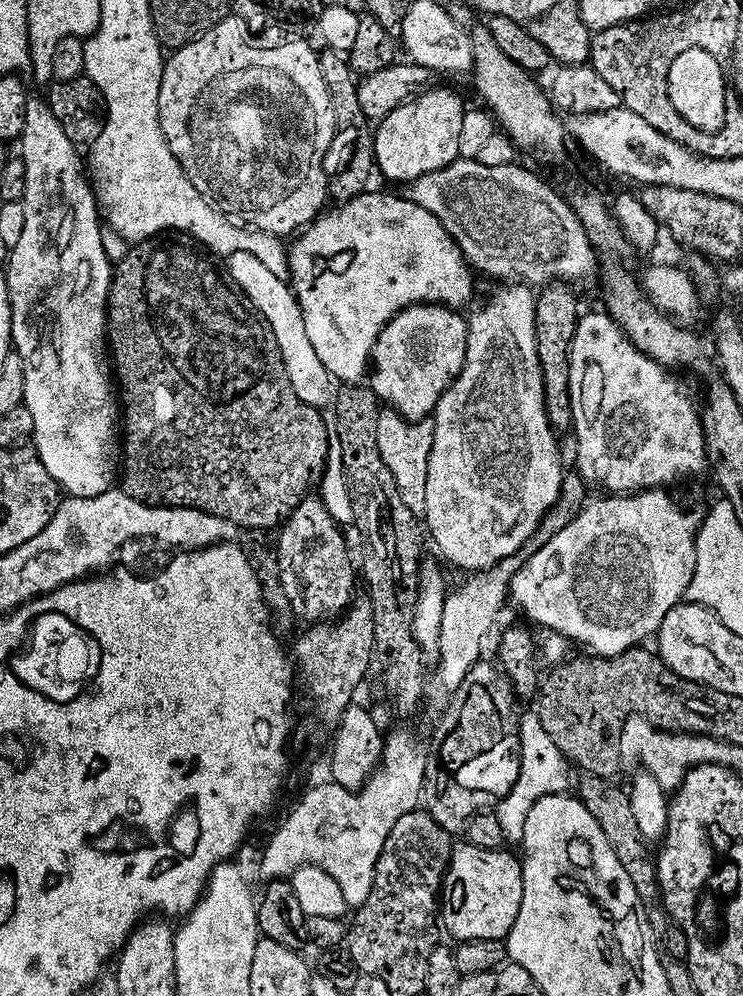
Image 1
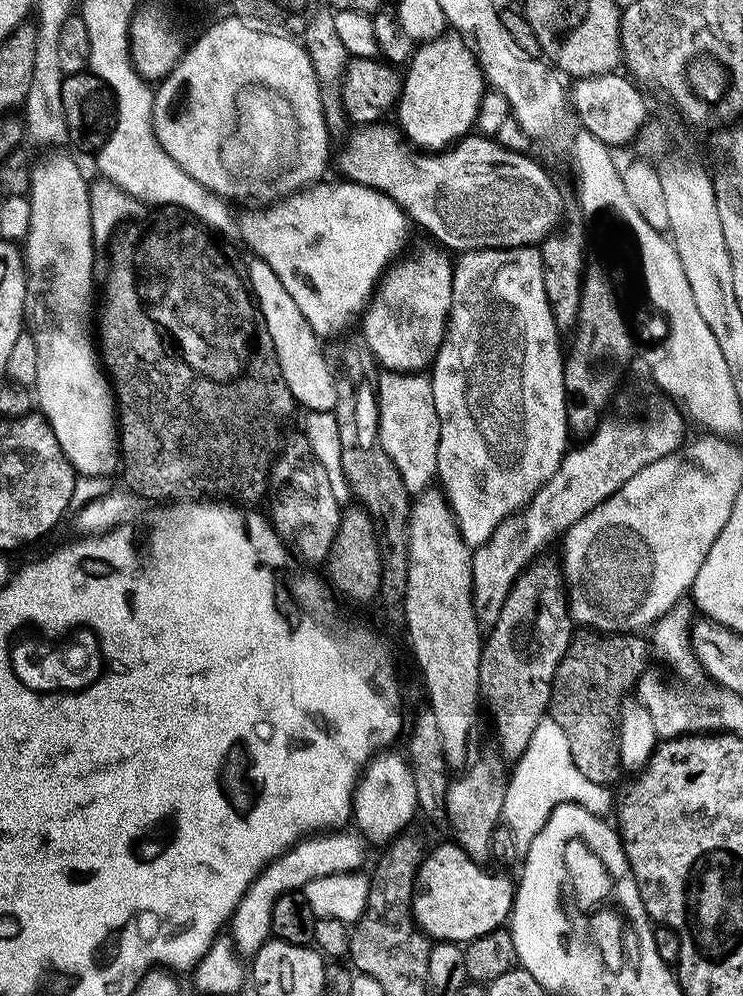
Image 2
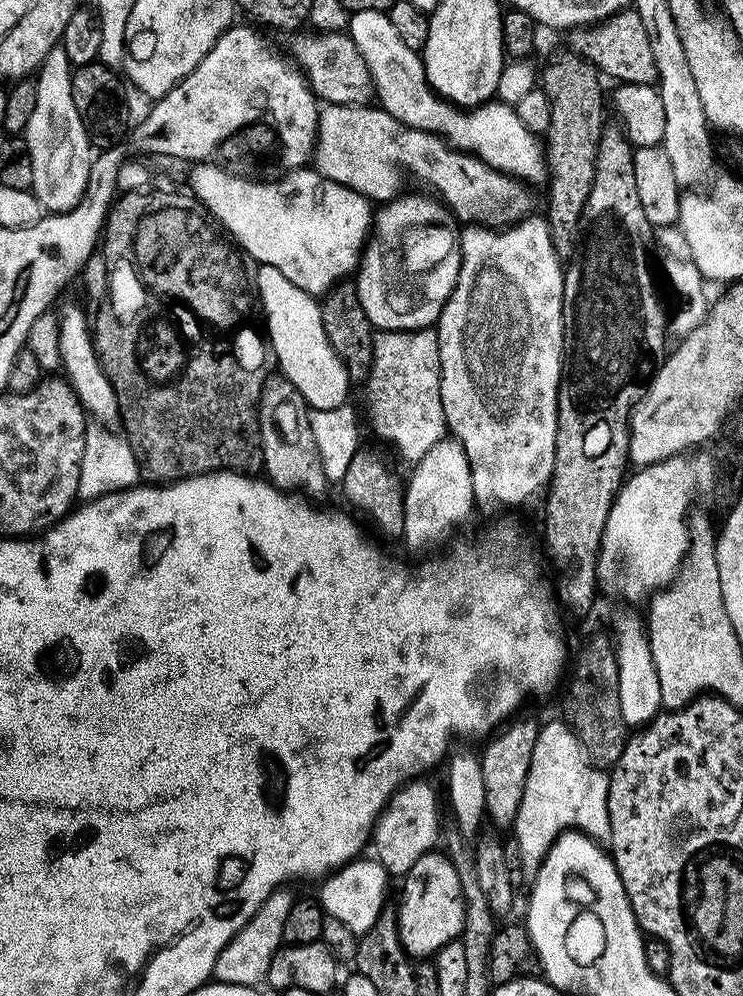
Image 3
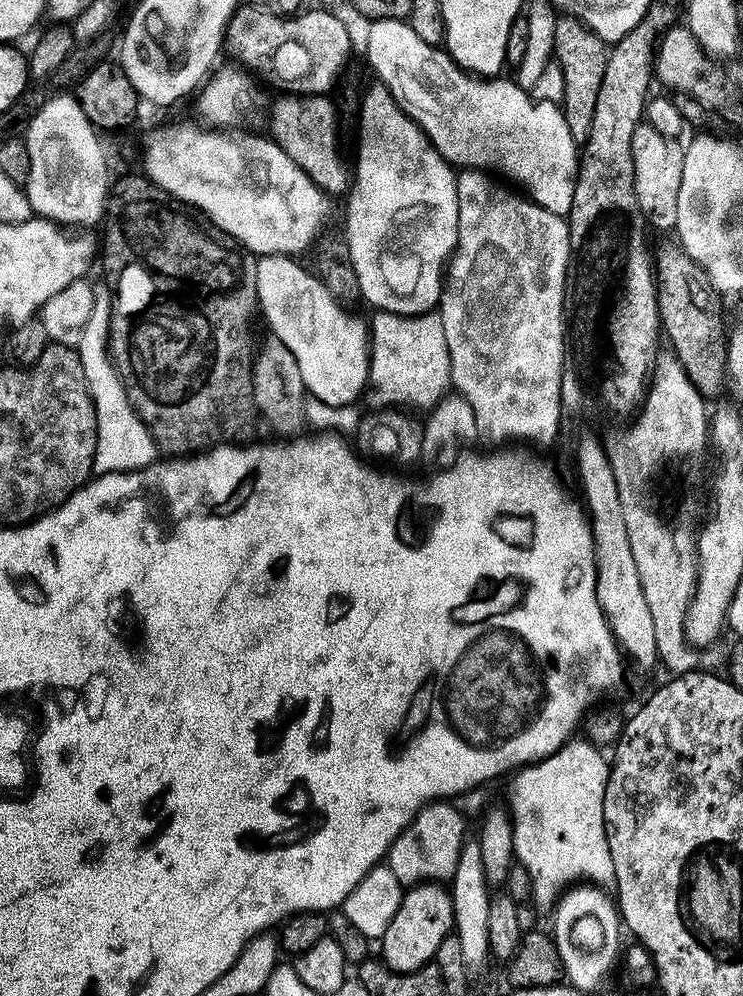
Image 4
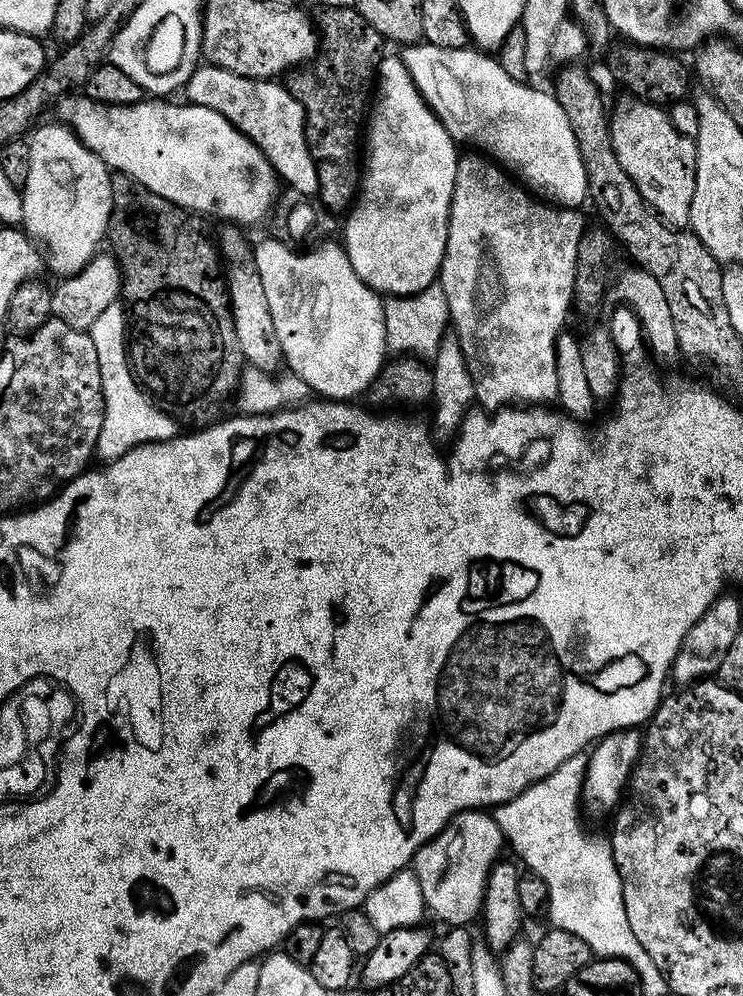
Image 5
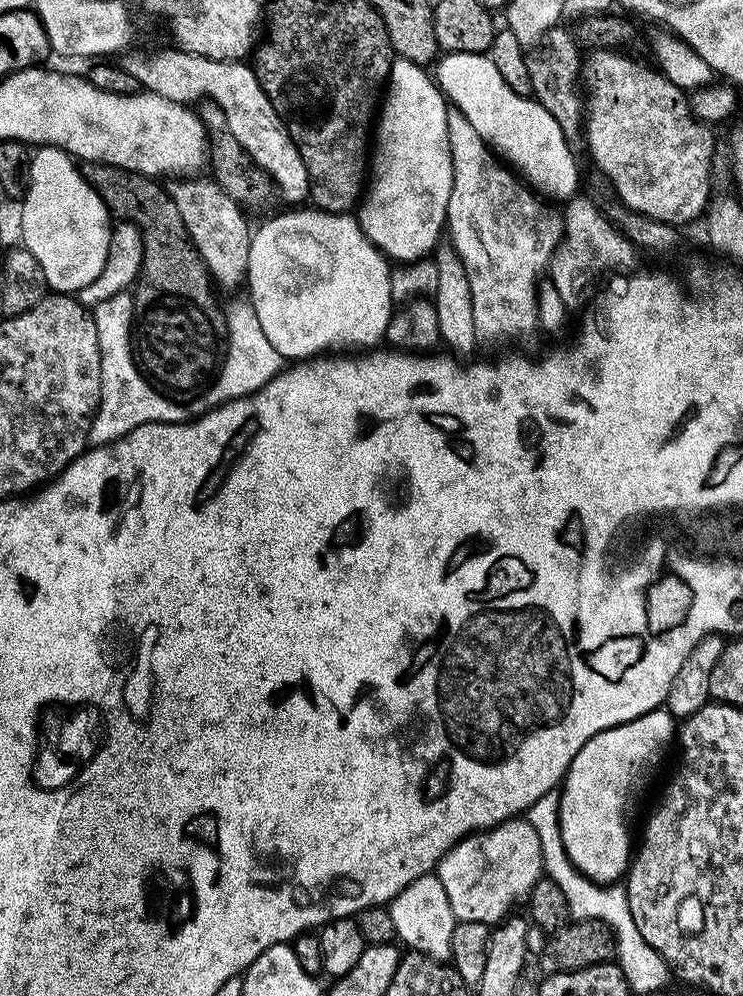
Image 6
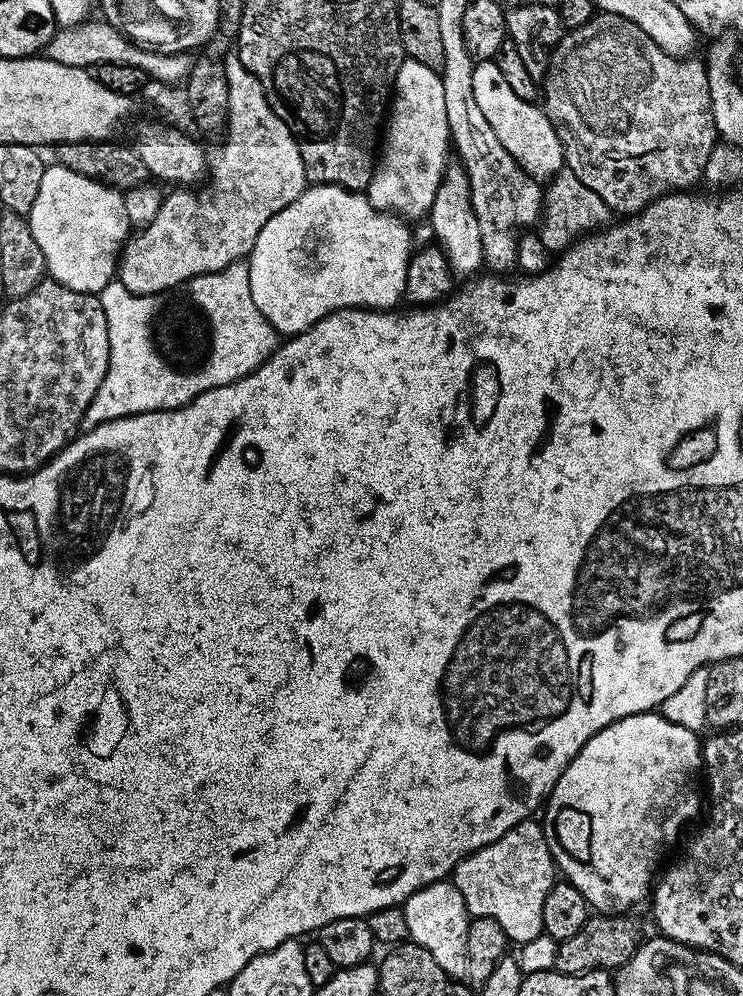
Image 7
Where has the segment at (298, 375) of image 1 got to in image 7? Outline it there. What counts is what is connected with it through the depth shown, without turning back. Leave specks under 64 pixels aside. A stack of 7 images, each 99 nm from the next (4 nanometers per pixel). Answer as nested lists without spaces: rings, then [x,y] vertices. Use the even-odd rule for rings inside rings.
[[[313,184],[305,187],[304,193],[294,202],[290,202],[266,226],[262,226],[262,234],[258,234],[258,242],[254,242],[254,250],[246,257],[248,269],[250,270],[250,294],[254,294],[254,306],[262,310],[266,322],[274,326],[274,330],[281,337],[296,336],[299,332],[304,332],[307,328],[312,328],[314,322],[326,318],[331,312],[337,312],[343,308],[375,308],[377,310],[392,310],[397,307],[396,303],[404,300],[404,287],[406,286],[406,270],[408,261],[412,259],[414,245],[412,242],[411,227],[407,227],[401,217],[390,213],[380,212],[371,204],[364,192],[351,192],[348,188],[343,188],[337,184]]]

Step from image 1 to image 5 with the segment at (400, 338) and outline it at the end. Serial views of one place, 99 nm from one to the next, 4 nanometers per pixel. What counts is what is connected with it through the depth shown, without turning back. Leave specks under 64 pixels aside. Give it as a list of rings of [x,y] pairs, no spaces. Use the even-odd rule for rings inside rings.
[[[381,55],[374,99],[366,120],[366,155],[362,160],[360,191],[347,213],[342,239],[350,266],[354,266],[354,272],[376,292],[388,296],[410,296],[426,290],[438,280],[454,194],[456,148],[457,141],[452,139],[414,86],[403,59],[399,55]]]

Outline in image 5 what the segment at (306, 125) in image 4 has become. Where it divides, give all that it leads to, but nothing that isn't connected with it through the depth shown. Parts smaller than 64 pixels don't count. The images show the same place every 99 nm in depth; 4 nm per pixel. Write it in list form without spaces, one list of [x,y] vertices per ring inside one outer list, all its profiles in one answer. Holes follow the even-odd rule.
[[[205,63],[197,67],[189,78],[186,85],[187,99],[193,104],[201,104],[210,110],[218,110],[218,114],[225,116],[243,136],[253,140],[266,154],[268,161],[272,163],[272,169],[276,172],[281,181],[284,180],[289,185],[291,191],[299,192],[301,197],[312,198],[316,196],[318,190],[318,170],[316,169],[316,159],[310,154],[310,146],[306,138],[304,129],[304,111],[283,83],[275,79],[255,80],[234,74],[225,68],[218,68],[214,64]]]

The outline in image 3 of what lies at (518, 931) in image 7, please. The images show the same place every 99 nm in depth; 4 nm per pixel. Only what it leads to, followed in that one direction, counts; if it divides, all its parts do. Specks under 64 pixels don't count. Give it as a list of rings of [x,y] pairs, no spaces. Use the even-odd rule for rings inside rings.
[[[417,778],[397,788],[376,819],[376,827],[372,829],[370,848],[376,851],[373,852],[375,859],[388,871],[389,877],[403,878],[410,866],[418,862],[418,858],[433,851],[441,843],[440,806],[436,802],[435,790],[426,781]]]

